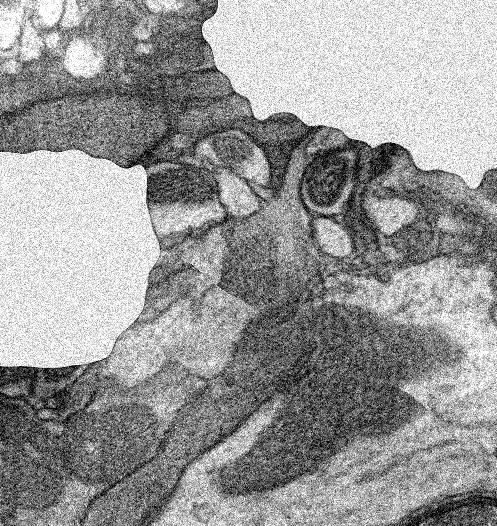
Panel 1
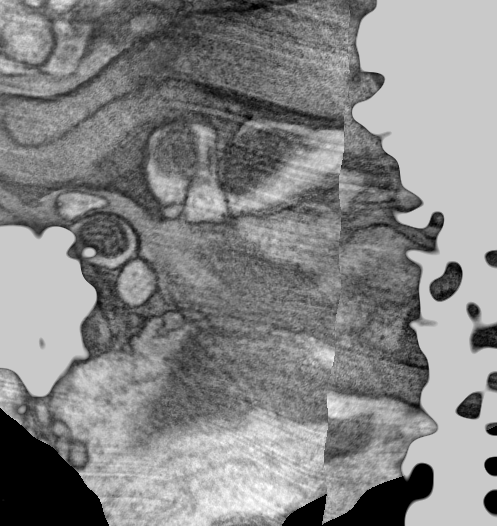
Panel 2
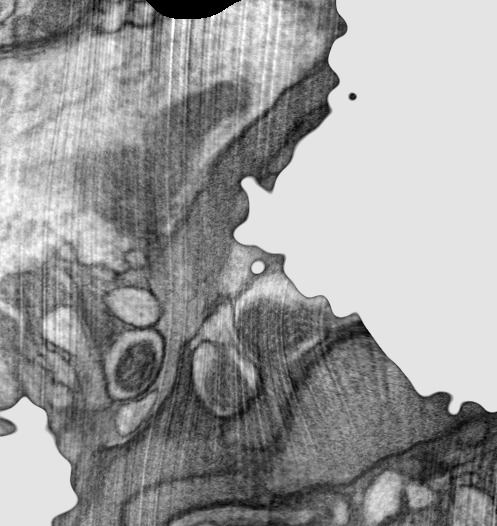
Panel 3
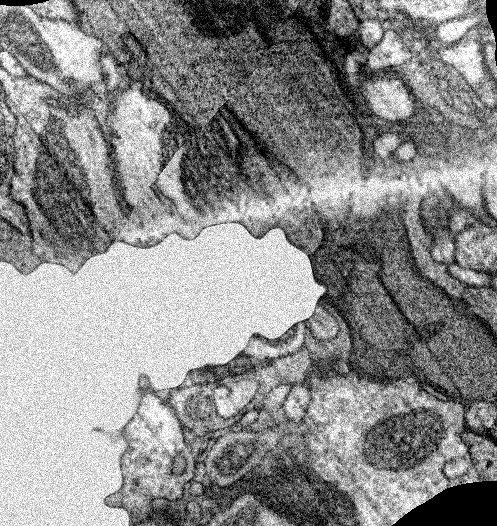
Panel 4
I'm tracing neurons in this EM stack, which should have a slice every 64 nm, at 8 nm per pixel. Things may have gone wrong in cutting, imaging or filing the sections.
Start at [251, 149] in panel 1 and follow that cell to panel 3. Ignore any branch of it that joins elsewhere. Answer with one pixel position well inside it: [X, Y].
[223, 380]

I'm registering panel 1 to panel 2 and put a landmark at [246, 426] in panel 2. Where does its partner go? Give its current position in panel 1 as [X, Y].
[374, 437]

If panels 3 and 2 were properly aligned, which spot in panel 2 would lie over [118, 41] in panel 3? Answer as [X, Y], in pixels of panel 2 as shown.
[292, 501]

